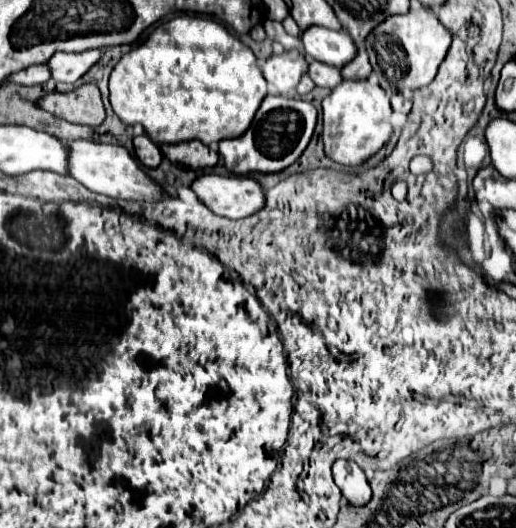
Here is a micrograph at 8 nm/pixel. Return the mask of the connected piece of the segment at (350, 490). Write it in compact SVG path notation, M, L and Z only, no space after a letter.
M337 460L333 464L333 480L341 494L355 506L363 506L371 500L371 486L365 472L351 460Z

